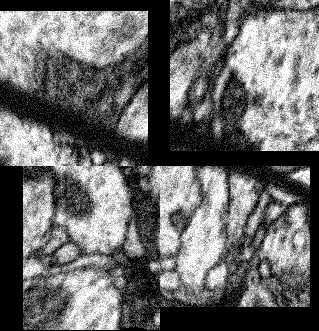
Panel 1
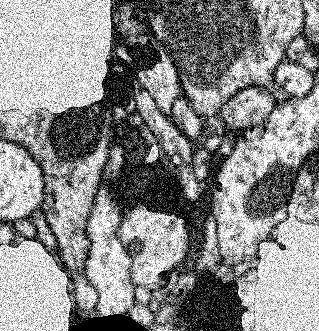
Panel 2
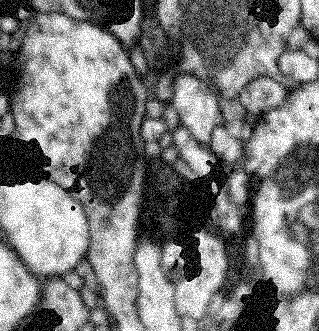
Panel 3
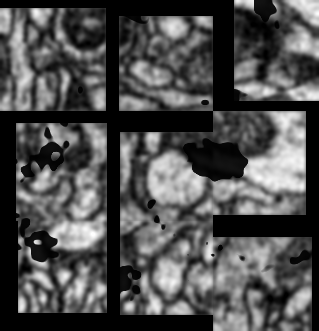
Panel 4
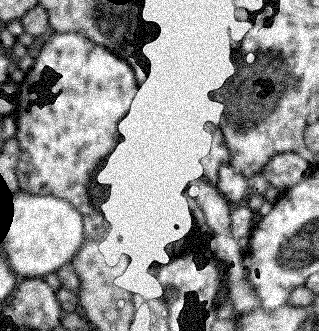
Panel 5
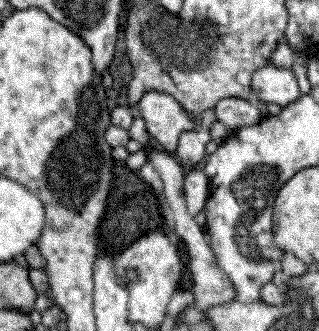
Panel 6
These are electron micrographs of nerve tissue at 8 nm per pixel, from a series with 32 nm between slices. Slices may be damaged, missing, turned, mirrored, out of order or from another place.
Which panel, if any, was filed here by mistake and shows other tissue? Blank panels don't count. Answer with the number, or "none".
4

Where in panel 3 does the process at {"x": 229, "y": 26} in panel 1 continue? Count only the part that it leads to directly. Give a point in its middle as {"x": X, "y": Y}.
{"x": 137, "y": 56}

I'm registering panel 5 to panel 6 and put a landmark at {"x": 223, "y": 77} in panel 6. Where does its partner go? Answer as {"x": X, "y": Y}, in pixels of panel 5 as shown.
{"x": 273, "y": 129}

